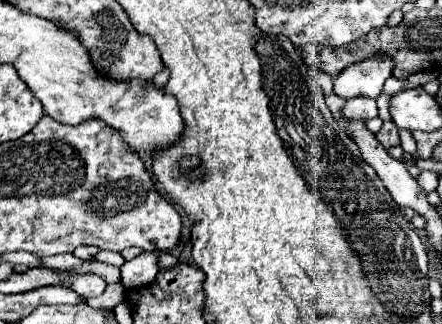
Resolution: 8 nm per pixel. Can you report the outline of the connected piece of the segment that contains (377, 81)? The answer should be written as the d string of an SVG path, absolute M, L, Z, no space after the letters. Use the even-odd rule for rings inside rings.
M371 58L367 62L359 62L357 66L345 68L333 80L333 92L343 100L355 96L377 98L383 90L385 80L391 76L391 70L393 62L389 58Z

